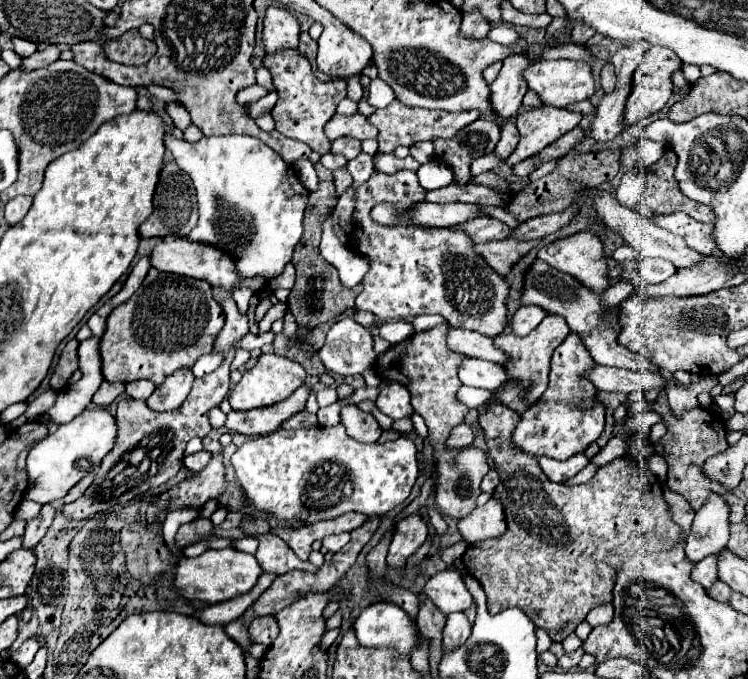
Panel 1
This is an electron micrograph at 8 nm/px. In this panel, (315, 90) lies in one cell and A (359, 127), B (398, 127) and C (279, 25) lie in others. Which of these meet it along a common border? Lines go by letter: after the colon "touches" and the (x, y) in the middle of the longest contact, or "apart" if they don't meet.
A: touches (324, 125)
B: apart
C: touches (282, 48)

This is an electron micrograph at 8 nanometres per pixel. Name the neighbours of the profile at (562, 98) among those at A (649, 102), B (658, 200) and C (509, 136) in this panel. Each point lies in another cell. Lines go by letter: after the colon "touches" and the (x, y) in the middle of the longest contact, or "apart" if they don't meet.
A: apart
B: apart
C: apart

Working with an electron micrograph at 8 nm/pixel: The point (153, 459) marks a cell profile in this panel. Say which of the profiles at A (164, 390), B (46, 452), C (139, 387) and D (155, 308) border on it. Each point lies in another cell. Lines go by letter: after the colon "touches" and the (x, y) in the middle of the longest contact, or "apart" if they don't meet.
A: touches (170, 409)
B: touches (113, 444)
C: touches (135, 397)
D: touches (221, 328)

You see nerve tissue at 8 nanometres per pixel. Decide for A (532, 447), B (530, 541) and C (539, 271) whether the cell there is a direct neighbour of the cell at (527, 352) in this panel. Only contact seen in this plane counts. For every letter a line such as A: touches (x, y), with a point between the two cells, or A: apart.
A: touches (548, 375)
B: touches (504, 406)
C: touches (561, 317)

